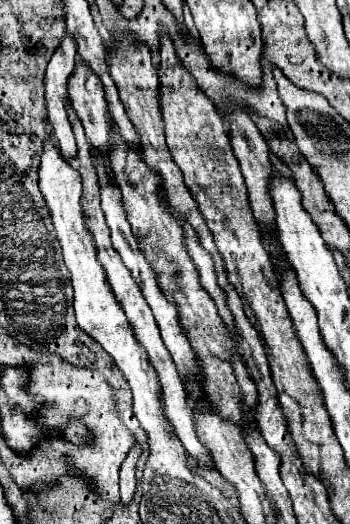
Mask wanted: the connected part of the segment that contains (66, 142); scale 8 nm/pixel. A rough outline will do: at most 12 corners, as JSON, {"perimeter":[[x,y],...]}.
{"perimeter":[[65,36],[45,74],[45,102],[57,146],[75,160],[67,84],[77,44]]}

